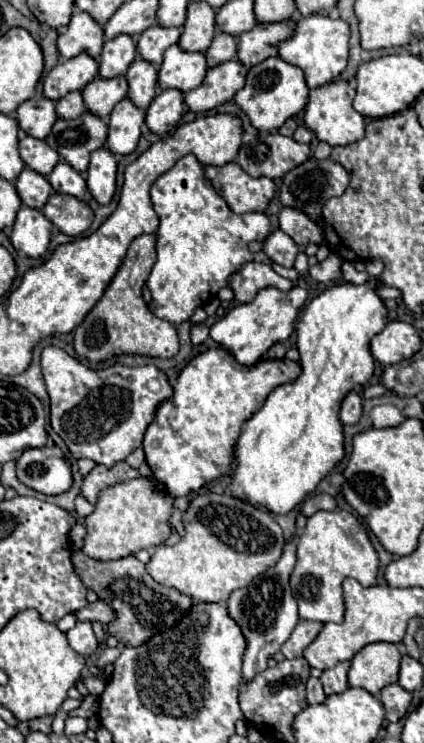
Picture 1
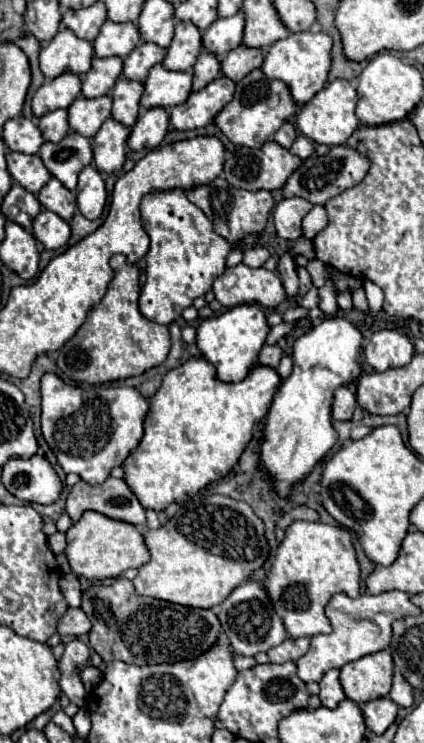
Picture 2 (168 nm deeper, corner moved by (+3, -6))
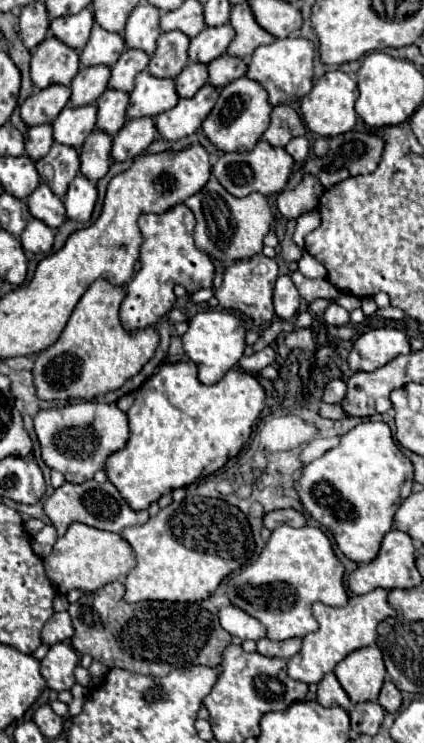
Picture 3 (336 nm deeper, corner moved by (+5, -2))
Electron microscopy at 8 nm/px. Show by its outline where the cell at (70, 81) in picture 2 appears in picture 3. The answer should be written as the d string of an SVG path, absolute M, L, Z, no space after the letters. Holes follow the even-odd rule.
M51 84L21 104L21 118L27 126L53 122L59 112L67 106L71 98L71 88L65 84Z

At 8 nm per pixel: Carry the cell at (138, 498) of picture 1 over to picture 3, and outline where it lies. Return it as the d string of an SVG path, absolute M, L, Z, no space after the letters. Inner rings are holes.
M73 522L69 530L57 538L51 556L47 556L43 562L47 566L47 576L51 578L51 584L59 594L65 594L73 588L93 592L109 582L123 580L135 566L135 552L129 542L117 532L107 532L83 522Z

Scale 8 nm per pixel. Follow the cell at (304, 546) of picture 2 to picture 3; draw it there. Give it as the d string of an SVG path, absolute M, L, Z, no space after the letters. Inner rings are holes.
M283 524L273 530L259 558L229 578L227 598L235 606L243 606L243 610L259 618L267 626L267 638L303 638L309 632L319 630L319 624L311 614L313 602L323 602L329 606L347 604L343 576L345 566L335 556L333 540L321 528L293 528Z

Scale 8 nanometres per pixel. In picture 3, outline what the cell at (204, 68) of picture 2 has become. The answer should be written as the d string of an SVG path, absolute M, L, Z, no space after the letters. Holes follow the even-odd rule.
M191 62L179 76L177 76L177 94L181 98L191 98L195 96L195 92L207 84L209 80L209 72L207 66L203 66L201 62Z

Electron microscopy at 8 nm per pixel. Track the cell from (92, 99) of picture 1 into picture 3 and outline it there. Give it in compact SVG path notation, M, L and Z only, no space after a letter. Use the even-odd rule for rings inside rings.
M67 104L53 124L55 142L63 142L67 146L81 148L87 136L95 130L95 104L71 106Z

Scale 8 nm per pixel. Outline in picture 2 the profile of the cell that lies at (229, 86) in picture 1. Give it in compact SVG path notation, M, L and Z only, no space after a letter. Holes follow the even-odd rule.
M219 76L203 90L189 94L187 102L169 110L169 122L175 130L195 130L213 122L219 110L233 98L235 82Z

